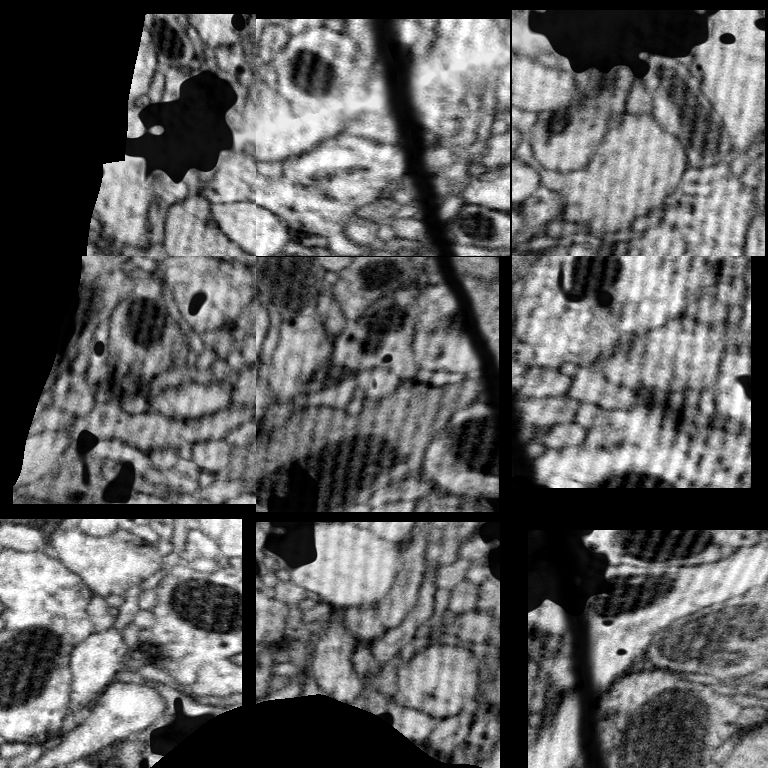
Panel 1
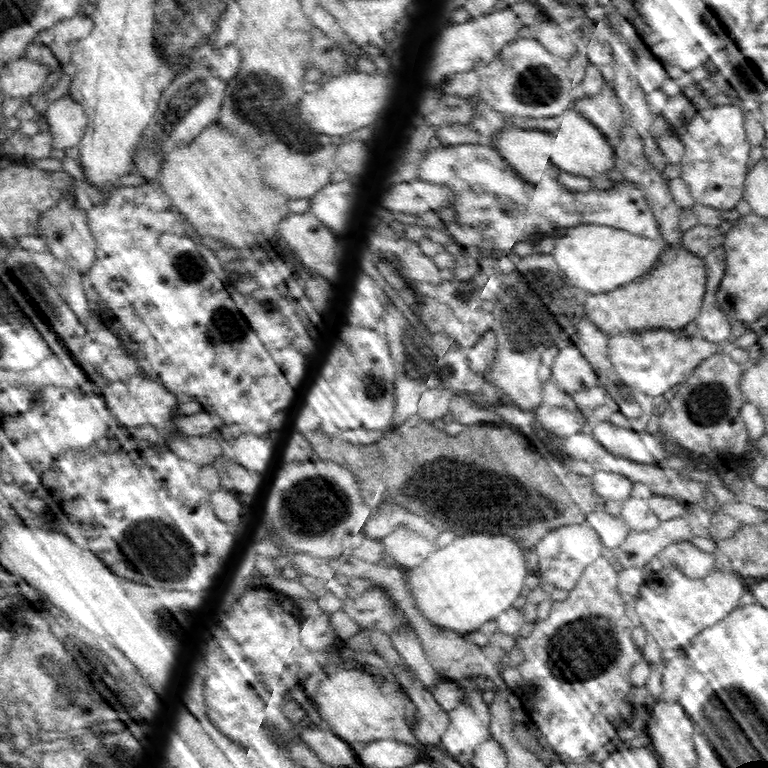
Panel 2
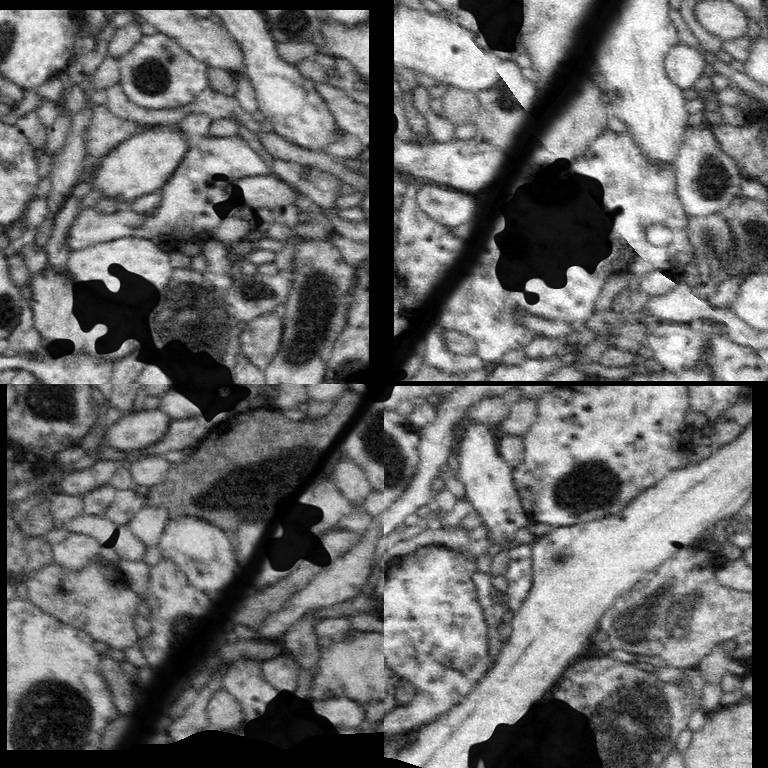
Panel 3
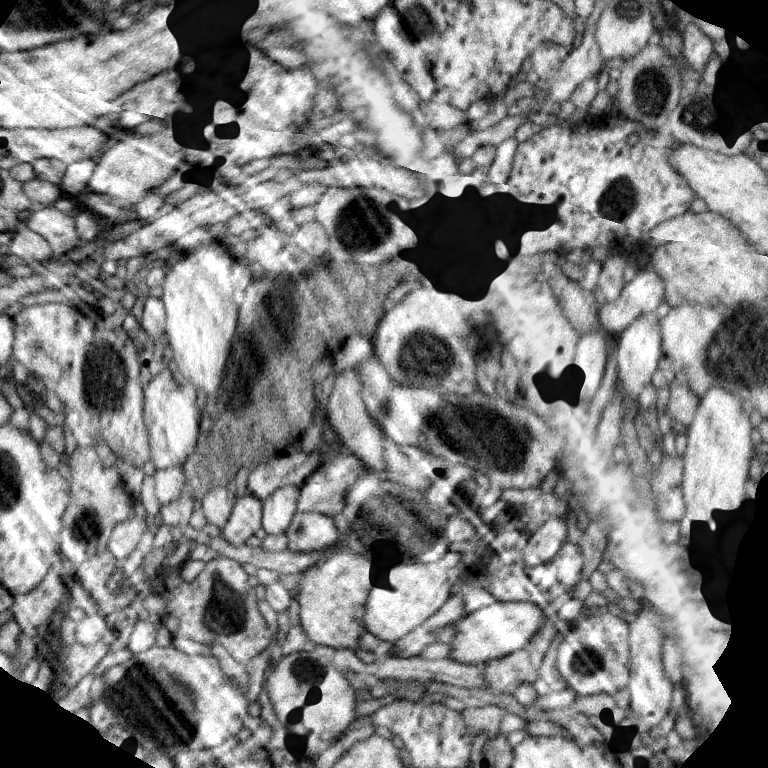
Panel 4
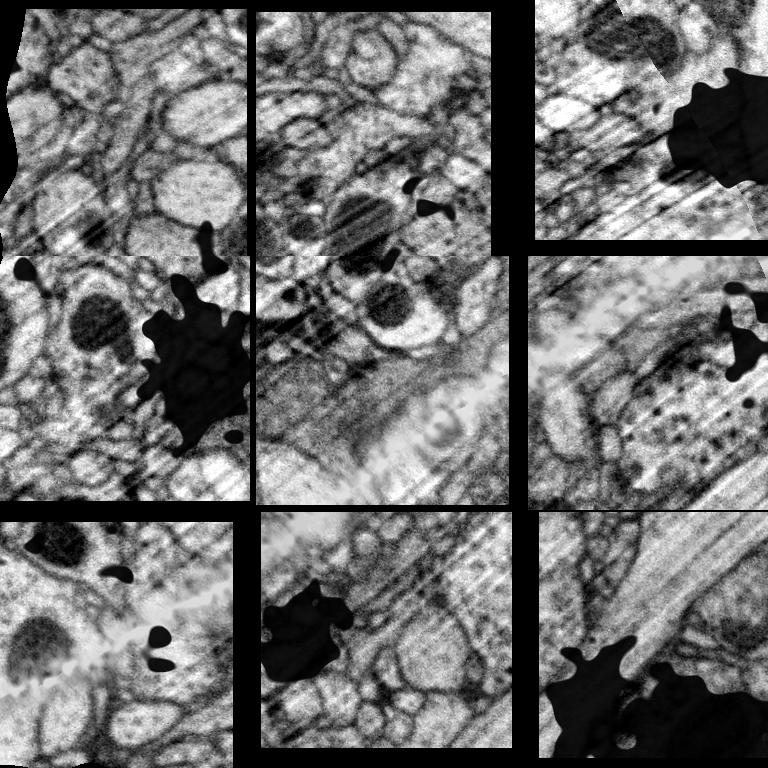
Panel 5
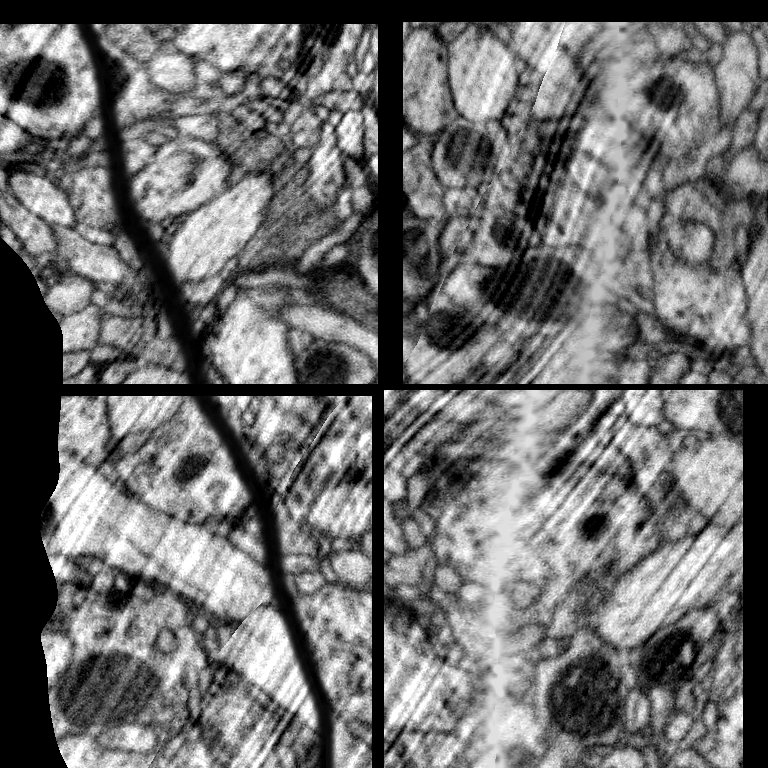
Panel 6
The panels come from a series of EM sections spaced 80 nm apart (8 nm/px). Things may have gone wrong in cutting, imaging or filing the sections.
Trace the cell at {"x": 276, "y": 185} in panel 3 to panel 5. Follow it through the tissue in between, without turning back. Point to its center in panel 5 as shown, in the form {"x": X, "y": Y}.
{"x": 302, "y": 133}

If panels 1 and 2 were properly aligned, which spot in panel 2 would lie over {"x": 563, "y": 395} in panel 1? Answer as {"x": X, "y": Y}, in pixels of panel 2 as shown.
{"x": 233, "y": 459}

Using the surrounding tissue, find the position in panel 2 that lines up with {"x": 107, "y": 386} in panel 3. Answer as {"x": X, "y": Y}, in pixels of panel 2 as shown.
{"x": 647, "y": 399}

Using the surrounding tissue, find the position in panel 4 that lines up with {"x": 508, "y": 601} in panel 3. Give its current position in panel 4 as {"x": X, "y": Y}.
{"x": 293, "y": 34}

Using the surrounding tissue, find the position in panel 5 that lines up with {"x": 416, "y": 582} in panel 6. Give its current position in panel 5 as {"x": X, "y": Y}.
{"x": 654, "y": 331}

